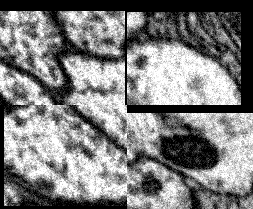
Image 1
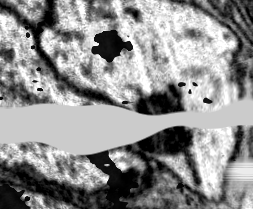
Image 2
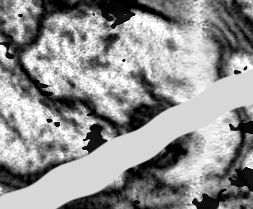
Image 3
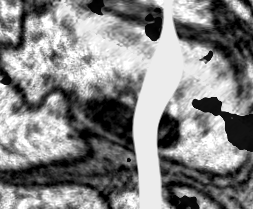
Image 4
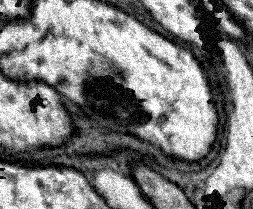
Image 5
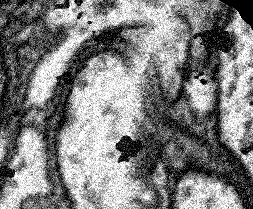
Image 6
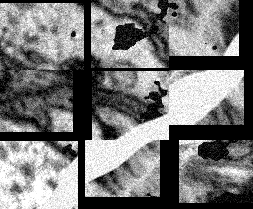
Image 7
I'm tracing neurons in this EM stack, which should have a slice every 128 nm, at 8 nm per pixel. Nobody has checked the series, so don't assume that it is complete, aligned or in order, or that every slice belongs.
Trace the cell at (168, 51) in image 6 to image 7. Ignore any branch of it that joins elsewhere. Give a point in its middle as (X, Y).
(141, 159)

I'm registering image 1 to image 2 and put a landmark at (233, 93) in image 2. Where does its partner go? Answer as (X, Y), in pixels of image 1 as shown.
(242, 131)

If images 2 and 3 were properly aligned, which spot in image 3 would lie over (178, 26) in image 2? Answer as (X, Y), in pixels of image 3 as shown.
(178, 42)

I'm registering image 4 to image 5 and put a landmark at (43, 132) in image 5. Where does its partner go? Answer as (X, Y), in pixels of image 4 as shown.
(20, 140)

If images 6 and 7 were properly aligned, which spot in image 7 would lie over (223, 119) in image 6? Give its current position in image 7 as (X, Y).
(62, 159)

